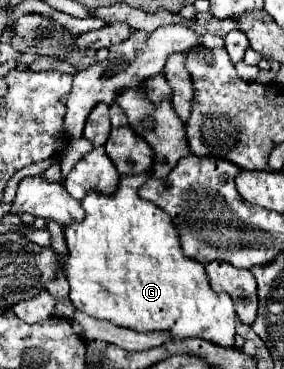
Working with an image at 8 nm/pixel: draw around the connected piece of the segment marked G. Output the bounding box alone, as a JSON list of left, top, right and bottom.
[64,172,236,346]

